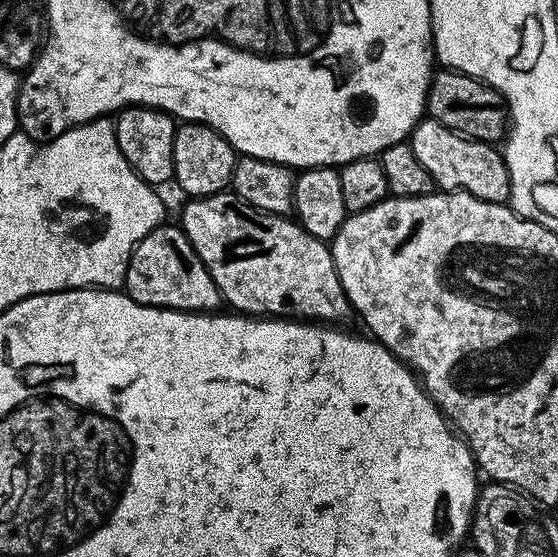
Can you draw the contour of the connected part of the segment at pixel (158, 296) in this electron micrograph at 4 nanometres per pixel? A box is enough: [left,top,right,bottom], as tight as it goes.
[124,224,223,313]

